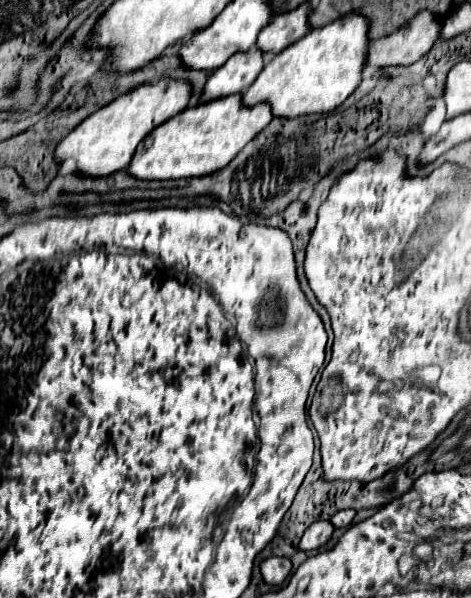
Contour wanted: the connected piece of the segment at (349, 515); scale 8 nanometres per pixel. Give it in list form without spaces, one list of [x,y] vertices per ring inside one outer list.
[[[343,509],[343,511],[337,511],[333,517],[331,517],[331,523],[335,527],[349,527],[351,521],[355,517],[355,511],[353,509]]]

